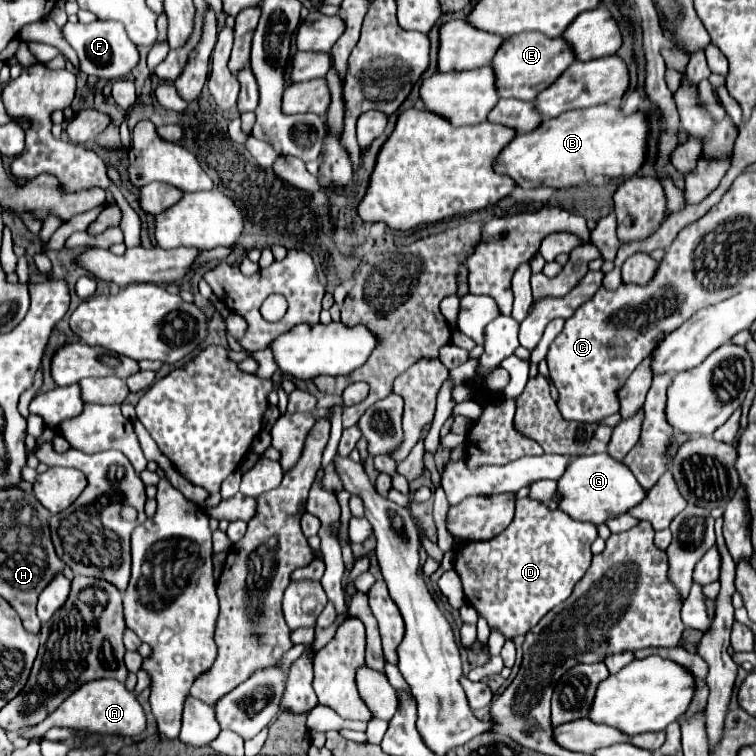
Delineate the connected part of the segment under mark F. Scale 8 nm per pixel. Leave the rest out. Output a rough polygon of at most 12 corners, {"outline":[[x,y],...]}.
{"outline":[[117,21],[69,23],[65,41],[81,71],[121,79],[139,63]]}

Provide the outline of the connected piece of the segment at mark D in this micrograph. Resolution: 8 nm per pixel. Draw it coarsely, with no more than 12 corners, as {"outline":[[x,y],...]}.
{"outline":[[519,499],[455,557],[467,603],[507,639],[565,601],[597,525]]}

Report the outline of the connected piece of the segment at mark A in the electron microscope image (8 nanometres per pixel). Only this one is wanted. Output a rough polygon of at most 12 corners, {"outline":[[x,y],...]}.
{"outline":[[121,681],[81,685],[31,731],[137,737],[145,713]]}

